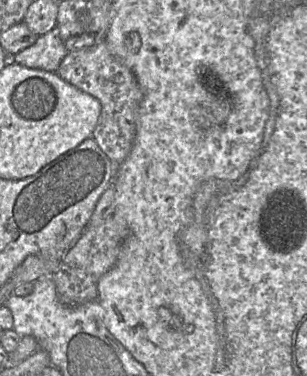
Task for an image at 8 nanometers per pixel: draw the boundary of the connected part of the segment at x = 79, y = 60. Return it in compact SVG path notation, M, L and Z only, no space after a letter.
M102 41L90 48L68 51L59 65L57 74L67 83L100 102L101 113L91 138L114 164L120 165L133 147L143 100L143 92L134 73L116 58L105 41Z

